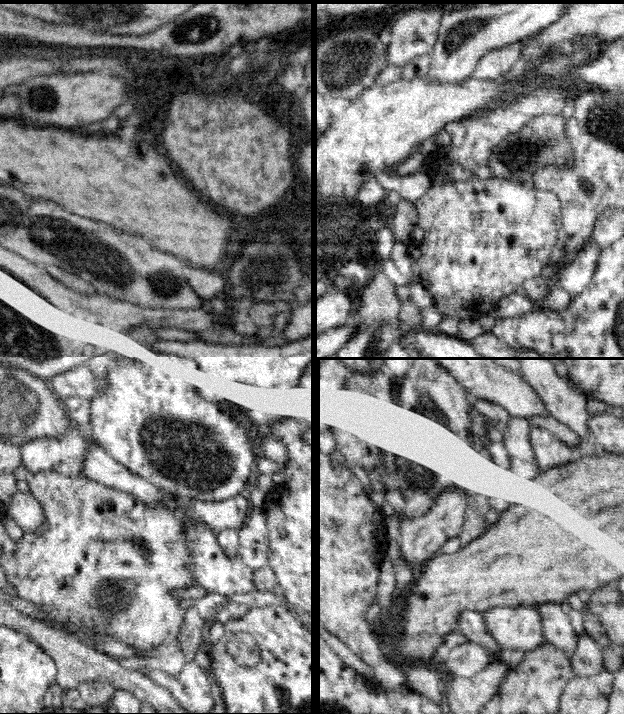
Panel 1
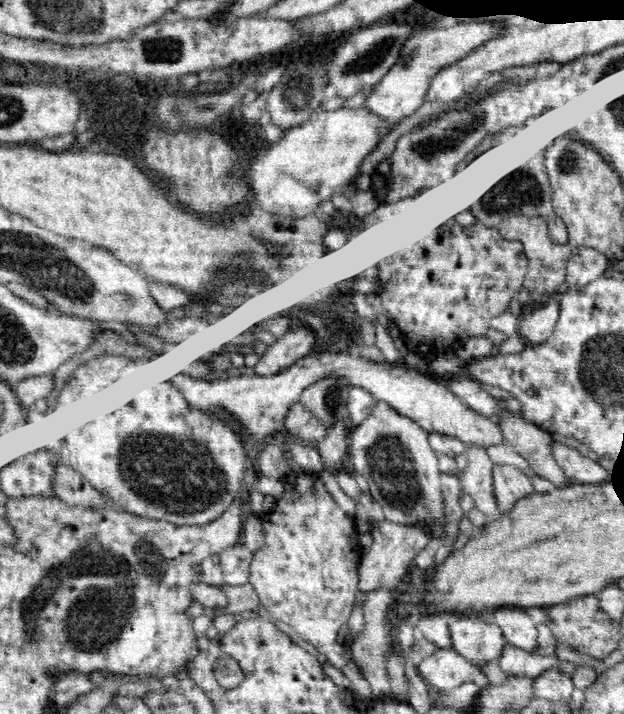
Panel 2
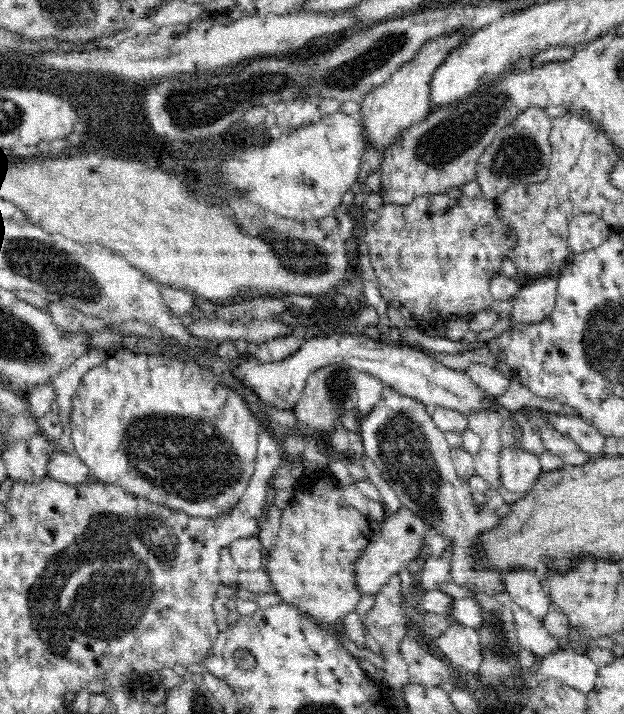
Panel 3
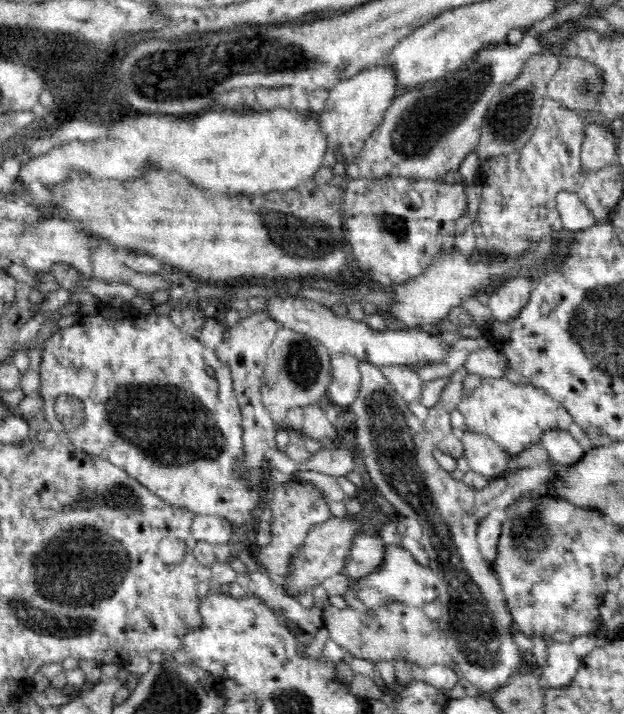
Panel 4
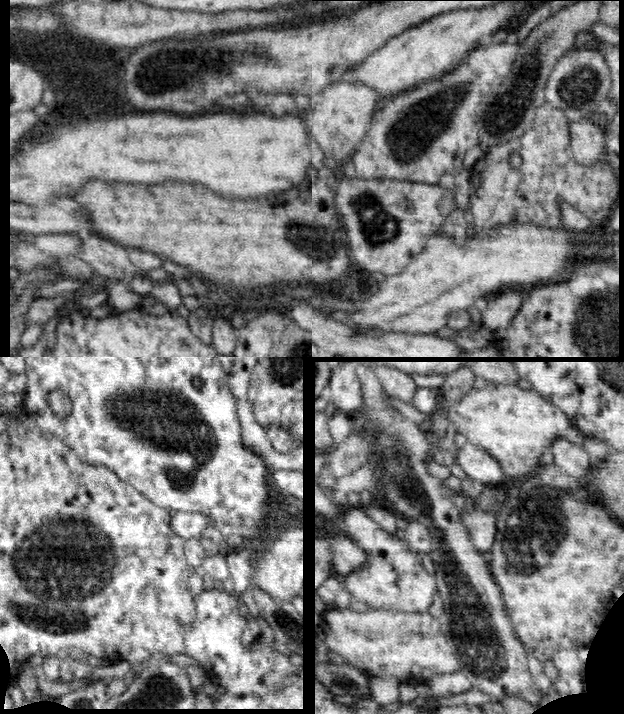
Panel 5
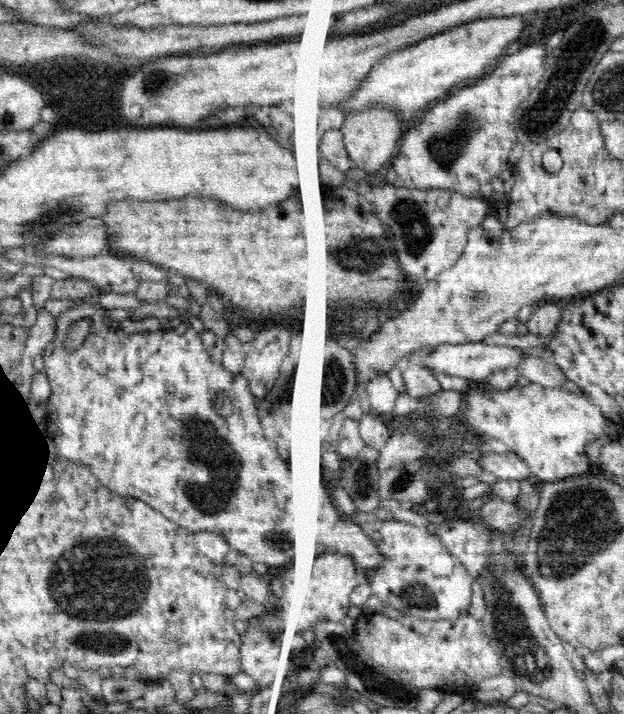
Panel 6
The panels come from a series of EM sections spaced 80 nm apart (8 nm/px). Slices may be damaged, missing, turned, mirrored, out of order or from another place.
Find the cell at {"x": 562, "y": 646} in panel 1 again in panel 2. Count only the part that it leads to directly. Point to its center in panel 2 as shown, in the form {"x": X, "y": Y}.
{"x": 518, "y": 628}

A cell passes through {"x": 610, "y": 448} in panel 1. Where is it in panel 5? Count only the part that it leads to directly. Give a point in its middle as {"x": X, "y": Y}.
{"x": 515, "y": 425}

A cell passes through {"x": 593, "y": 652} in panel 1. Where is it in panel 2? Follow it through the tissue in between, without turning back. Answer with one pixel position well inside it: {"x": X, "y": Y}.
{"x": 555, "y": 686}

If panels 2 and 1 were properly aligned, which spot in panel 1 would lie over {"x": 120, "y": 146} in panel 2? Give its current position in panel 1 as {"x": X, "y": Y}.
{"x": 150, "y": 131}

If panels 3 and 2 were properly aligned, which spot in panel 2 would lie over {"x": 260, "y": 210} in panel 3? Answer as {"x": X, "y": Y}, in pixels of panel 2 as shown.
{"x": 248, "y": 211}

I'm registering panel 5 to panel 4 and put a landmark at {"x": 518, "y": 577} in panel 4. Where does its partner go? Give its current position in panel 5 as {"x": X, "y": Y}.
{"x": 521, "y": 582}

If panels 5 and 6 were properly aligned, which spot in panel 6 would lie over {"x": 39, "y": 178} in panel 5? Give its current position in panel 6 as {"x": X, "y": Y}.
{"x": 49, "y": 196}

